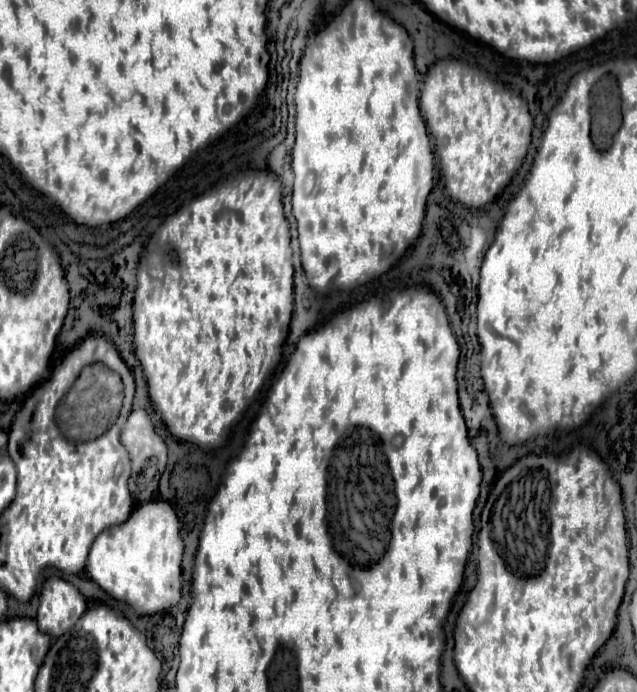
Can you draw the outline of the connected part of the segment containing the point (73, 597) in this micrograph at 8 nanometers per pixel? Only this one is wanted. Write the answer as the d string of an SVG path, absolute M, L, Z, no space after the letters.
M48 578L38 598L38 628L52 638L60 638L64 632L72 630L72 624L76 624L88 608L84 596L60 578Z

